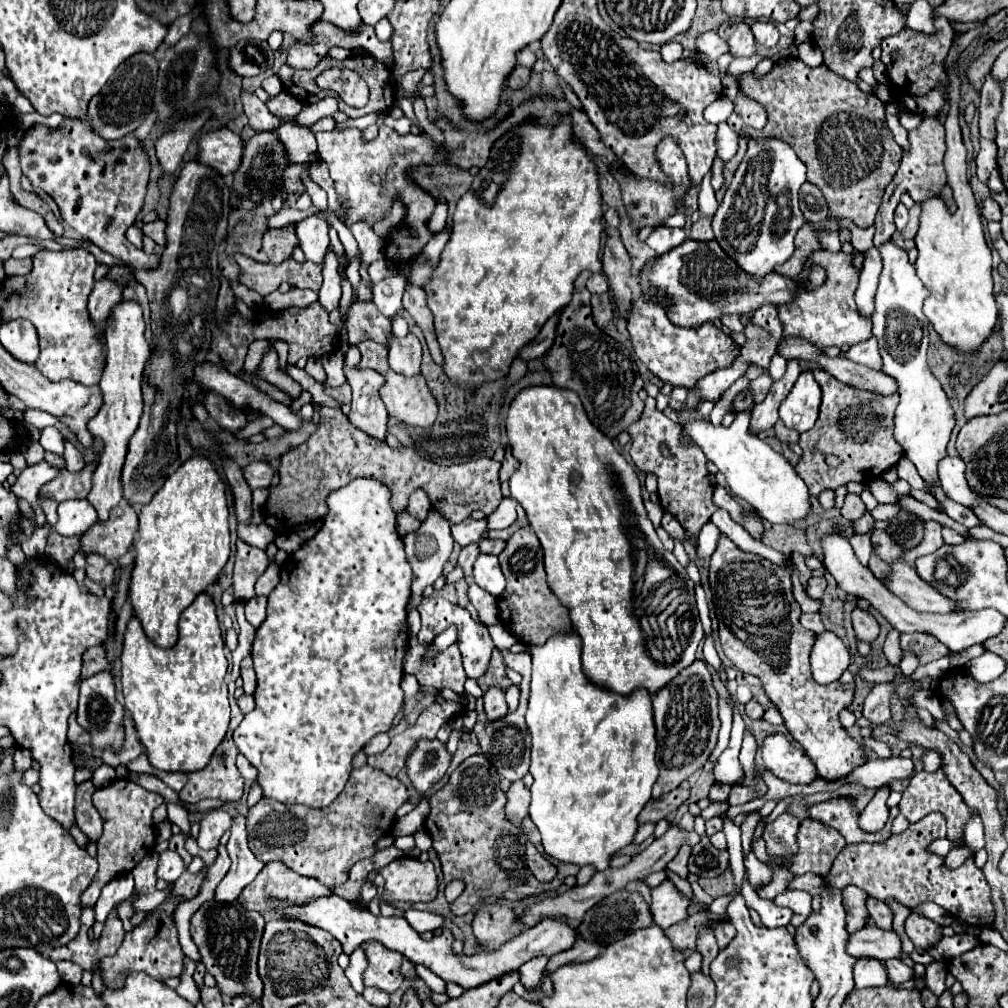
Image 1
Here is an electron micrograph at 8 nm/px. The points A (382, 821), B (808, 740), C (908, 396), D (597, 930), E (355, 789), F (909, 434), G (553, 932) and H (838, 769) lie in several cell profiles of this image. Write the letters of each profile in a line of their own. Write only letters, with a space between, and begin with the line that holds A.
A E
B H
C F
D
G

